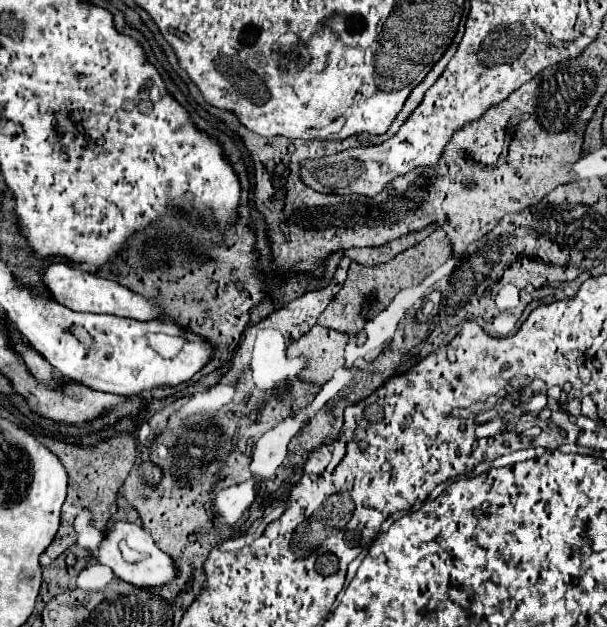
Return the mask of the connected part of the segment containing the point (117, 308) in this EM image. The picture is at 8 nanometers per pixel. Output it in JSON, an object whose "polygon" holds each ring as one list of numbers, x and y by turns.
{"polygon":[[50,263,42,269,42,283,52,293,54,301,72,309,72,311,84,311,84,313,106,313,106,315,118,315,118,317,130,317,138,321,150,321,156,315,160,315,158,305,146,301,142,295,132,293,130,289,118,285,116,281,96,277,90,273,80,271,78,267,72,267,68,263]]}

